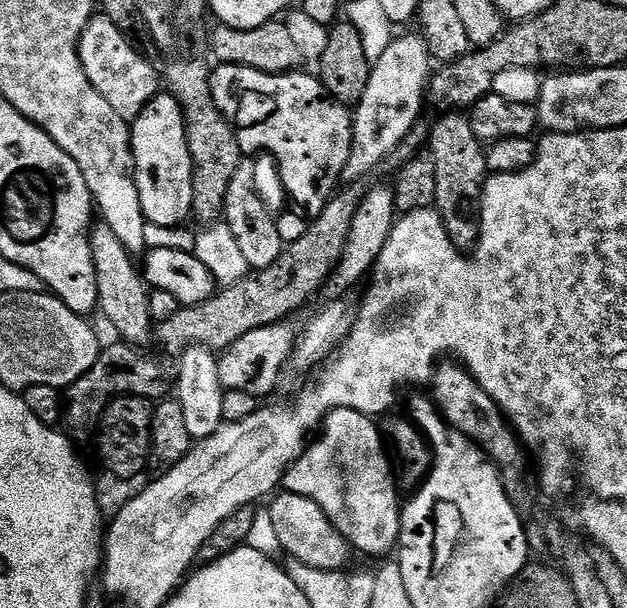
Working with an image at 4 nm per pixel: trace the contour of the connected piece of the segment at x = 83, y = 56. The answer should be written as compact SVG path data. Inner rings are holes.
M93 16L86 24L80 37L80 59L90 84L94 84L110 108L126 120L135 120L143 114L152 99L161 93L162 78L158 70L147 62L144 54L134 52L132 43L127 42L122 32L118 32L118 28L114 28L106 17Z

